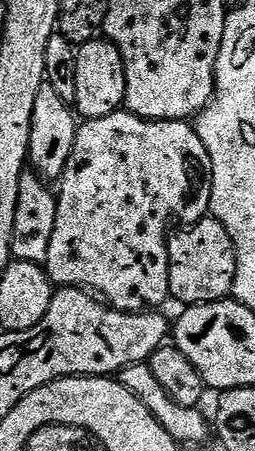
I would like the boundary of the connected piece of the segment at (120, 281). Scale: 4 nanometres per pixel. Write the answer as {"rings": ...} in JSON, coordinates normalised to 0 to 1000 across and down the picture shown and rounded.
{"rings":[[[486,239],[431,257],[318,268],[298,293],[290,328],[275,337],[275,355],[259,364],[251,388],[227,399],[212,523],[196,523],[196,559],[180,583],[188,614],[235,639],[255,634],[341,639],[455,687],[490,687],[514,696],[624,690],[627,676],[651,665],[663,667],[667,661],[659,650],[659,532],[667,525],[659,490],[694,475],[698,481],[725,483],[718,488],[725,494],[776,492],[820,472],[827,455],[831,357],[808,337],[808,319],[792,319],[792,310],[769,299],[765,277],[733,268],[596,271],[584,262],[549,262],[537,253],[510,253]]]}

